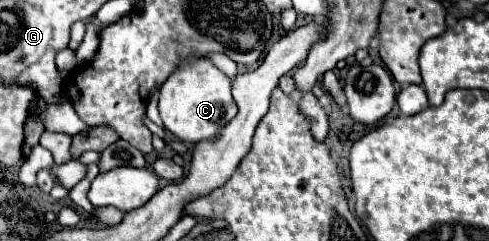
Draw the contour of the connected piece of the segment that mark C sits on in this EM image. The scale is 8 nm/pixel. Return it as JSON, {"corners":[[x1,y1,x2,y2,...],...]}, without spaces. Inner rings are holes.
{"corners":[[204,56,190,58,160,86,160,118,164,128,186,144,216,140,220,130,236,116,236,102,230,92,230,78]]}

